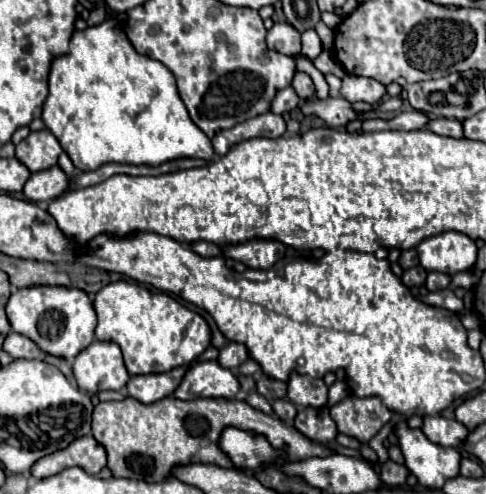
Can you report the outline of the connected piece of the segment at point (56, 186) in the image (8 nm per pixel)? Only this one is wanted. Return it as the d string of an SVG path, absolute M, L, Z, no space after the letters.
M55 165L45 171L31 173L23 187L23 195L31 203L41 203L41 201L51 201L57 195L61 195L69 185L67 175Z

